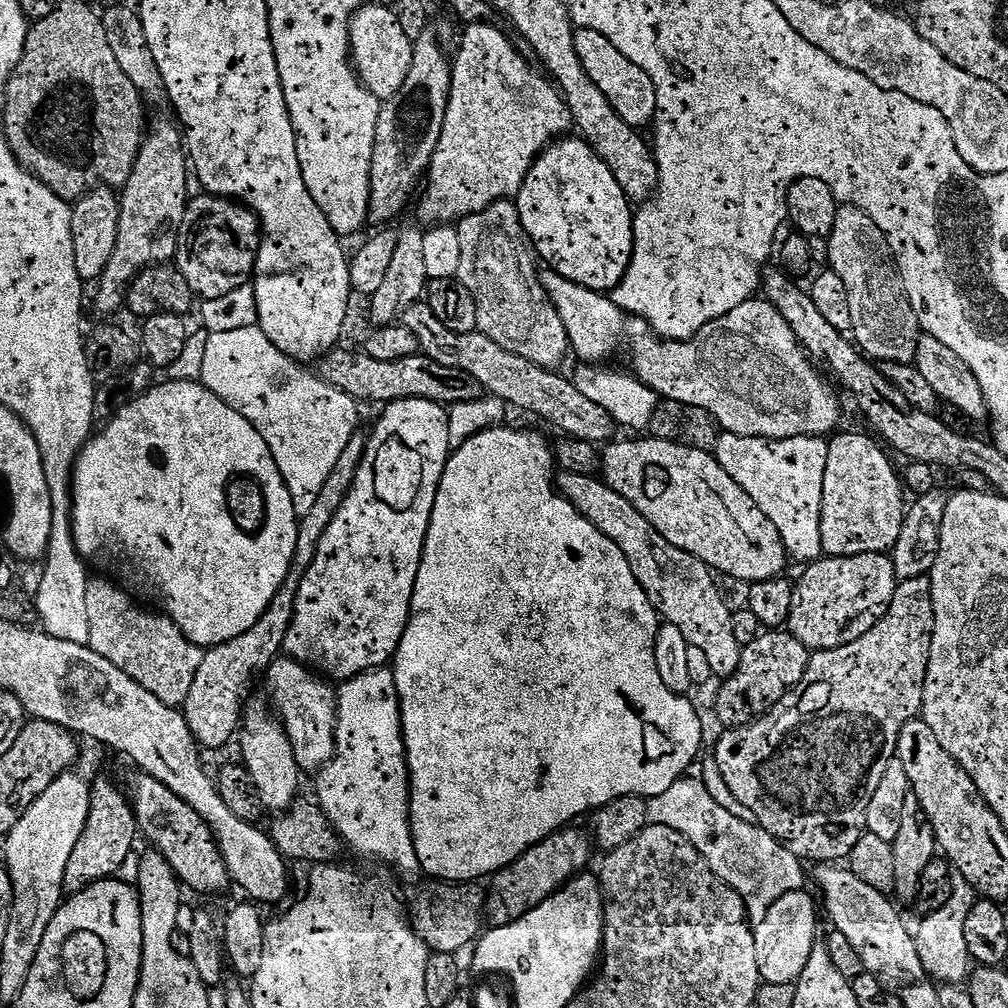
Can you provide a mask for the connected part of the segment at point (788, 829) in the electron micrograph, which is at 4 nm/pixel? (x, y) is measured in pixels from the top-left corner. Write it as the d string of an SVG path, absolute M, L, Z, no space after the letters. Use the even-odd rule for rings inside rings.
M922 576L918 578L910 578L909 580L901 580L897 586L897 592L894 594L893 602L890 604L890 608L885 616L870 629L868 633L863 634L862 638L858 638L857 641L850 642L849 645L838 646L836 649L826 649L824 651L813 651L811 653L808 669L806 674L802 674L802 682L798 682L792 687L791 690L786 693L777 704L765 712L762 716L757 716L755 720L750 724L744 724L740 728L729 728L721 731L720 741L716 744L716 753L714 753L714 759L718 764L719 770L722 772L722 777L726 780L726 785L730 788L730 792L734 794L734 798L738 802L742 802L742 805L747 809L752 810L757 815L757 824L760 827L766 829L775 840L786 846L786 850L790 850L790 854L794 854L800 861L809 862L808 860L816 860L815 862L844 862L852 855L852 848L858 846L858 838L862 838L868 826L868 811L870 810L870 798L874 798L874 790L878 790L878 782L882 782L882 774L886 774L887 764L891 760L896 759L896 747L898 746L898 738L900 737L900 731L902 726L906 722L917 719L924 711L924 687L926 686L926 674L928 673L928 667L930 666L930 650L932 649L932 635L934 634L934 602L932 601L932 582L928 576Z

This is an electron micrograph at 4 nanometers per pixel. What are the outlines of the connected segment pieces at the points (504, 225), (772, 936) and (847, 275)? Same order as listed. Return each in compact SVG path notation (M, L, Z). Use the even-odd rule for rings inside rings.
M512 200L494 202L485 212L470 214L465 220L459 221L458 231L462 242L462 262L458 265L458 279L462 286L466 286L466 290L470 290L470 294L474 294L480 333L490 338L490 342L498 342L502 350L518 354L518 358L526 358L526 362L534 362L534 366L549 370L559 369L559 364L570 356L566 326L562 326L558 310L540 285L542 268L538 263L536 248L522 226L522 218L515 203Z
M801 890L778 898L778 902L774 902L774 906L770 906L766 918L762 918L762 922L755 925L754 954L758 954L758 970L761 981L765 984L773 984L774 982L796 984L802 970L806 970L806 962L810 962L810 954L818 942L818 936L816 936L816 908L818 912L818 904L817 901L815 904L806 893L807 891Z
M840 206L836 210L834 230L826 239L827 267L842 278L846 294L850 294L850 336L856 347L881 365L912 364L922 333L918 314L914 314L914 306L910 306L910 298L900 281L886 234L878 230L870 214L851 206Z

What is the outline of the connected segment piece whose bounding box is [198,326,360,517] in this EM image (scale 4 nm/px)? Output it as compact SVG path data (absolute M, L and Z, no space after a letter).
M258 326L227 331L225 333L214 333L207 337L208 341L204 344L204 353L200 356L200 373L198 379L201 384L205 384L207 388L214 394L218 394L218 398L222 398L222 402L226 402L226 406L230 406L230 410L238 410L238 414L242 414L242 418L246 418L246 422L250 422L250 426L254 426L254 430L258 430L258 434L262 434L262 438L266 438L266 446L270 446L270 454L274 454L274 462L278 462L278 470L282 474L282 478L286 482L286 490L290 490L290 502L294 502L294 510L297 517L305 516L307 512L314 506L314 501L318 499L318 493L322 491L322 486L326 482L327 476L334 471L334 466L338 463L338 457L342 454L342 450L346 450L350 438L358 435L356 428L360 424L360 412L358 402L350 394L346 394L342 390L338 390L334 386L330 386L319 375L303 372L301 365L295 360L291 360L286 354L282 354L282 350L278 350L278 346L274 346L274 342L270 342L270 338L266 338L266 334Z

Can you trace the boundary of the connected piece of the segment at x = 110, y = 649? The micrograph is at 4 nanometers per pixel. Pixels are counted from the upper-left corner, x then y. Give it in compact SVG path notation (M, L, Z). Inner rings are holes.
M108 578L100 579L104 580L89 579L86 586L86 619L90 622L88 647L102 654L102 658L114 662L118 670L130 674L130 678L134 678L138 686L150 690L150 694L154 694L154 698L159 698L161 702L166 702L166 706L180 708L186 702L186 694L190 694L190 686L194 683L194 677L198 675L198 666L202 666L205 649L190 642L190 638L186 638L186 634L178 630L178 626L169 616L141 606L119 583Z

